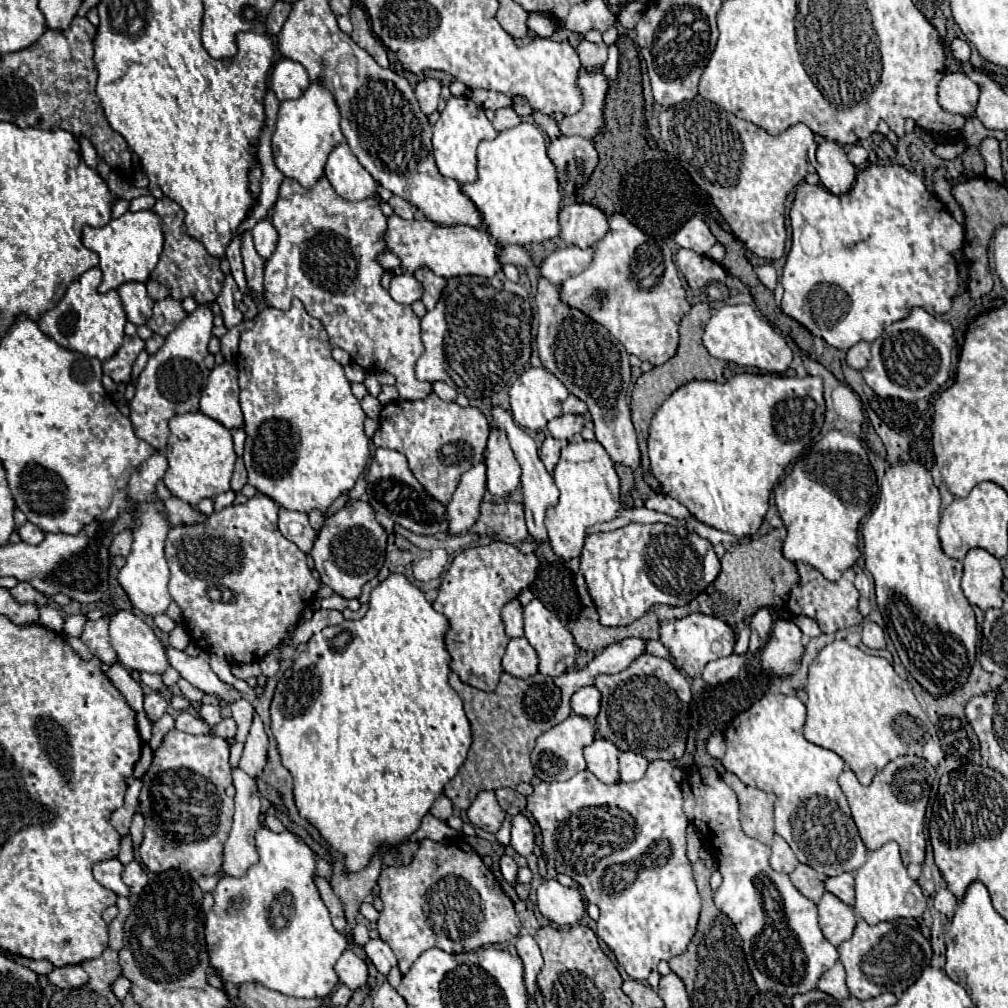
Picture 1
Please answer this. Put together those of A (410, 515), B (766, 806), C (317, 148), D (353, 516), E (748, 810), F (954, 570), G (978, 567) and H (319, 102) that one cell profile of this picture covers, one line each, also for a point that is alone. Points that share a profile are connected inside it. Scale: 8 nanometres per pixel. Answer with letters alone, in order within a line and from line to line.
A
B E
C H
D
F
G

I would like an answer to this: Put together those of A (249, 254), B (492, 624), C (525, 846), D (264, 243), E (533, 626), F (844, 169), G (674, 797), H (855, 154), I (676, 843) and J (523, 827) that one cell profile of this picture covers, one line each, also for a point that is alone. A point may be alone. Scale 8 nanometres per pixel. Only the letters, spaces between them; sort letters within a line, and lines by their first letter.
A
B
C J
D
E
F
G I
H

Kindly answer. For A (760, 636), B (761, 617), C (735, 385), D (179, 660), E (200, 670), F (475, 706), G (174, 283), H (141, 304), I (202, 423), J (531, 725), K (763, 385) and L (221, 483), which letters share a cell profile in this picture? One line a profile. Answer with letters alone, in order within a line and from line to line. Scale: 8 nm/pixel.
A B
C K
D E
F J
G
H
I L

